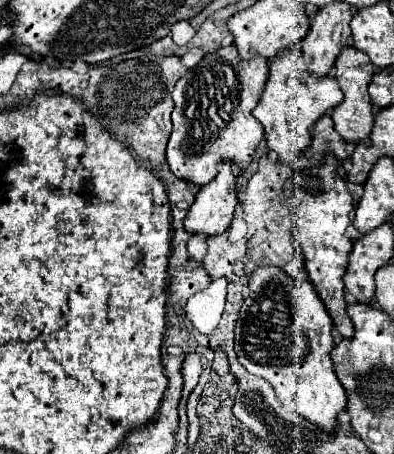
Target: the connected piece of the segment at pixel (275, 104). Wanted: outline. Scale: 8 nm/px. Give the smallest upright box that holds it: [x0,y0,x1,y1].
[254,49,344,163]

